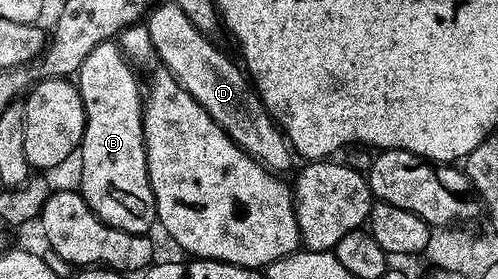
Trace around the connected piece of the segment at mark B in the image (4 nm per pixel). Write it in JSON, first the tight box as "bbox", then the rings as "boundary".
{"bbox":[78,42,156,236],"boundary":[[[109,42],[94,46],[82,62],[78,73],[80,97],[84,103],[84,136],[80,139],[82,152],[82,182],[79,193],[86,206],[99,220],[112,228],[117,228],[139,236],[151,233],[156,219],[156,203],[146,166],[146,146],[144,145],[144,92],[142,80],[136,77],[137,69],[125,56],[119,43]]]}

